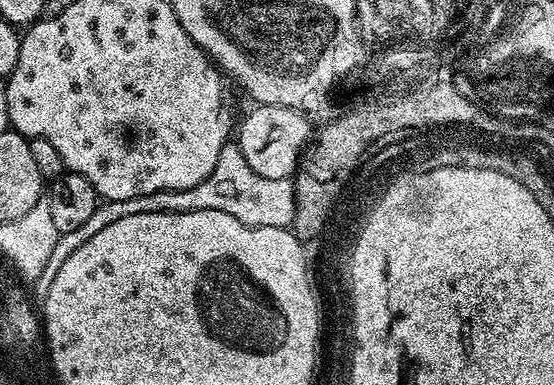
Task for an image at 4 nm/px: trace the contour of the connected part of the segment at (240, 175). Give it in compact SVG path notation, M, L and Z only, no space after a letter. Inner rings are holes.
M227 142L220 150L220 158L216 158L216 166L212 166L212 174L204 178L195 188L188 190L172 190L171 192L153 192L127 200L108 200L99 203L96 214L88 218L76 230L61 233L56 242L56 248L48 260L44 272L36 283L39 293L45 294L52 278L56 278L56 270L79 246L84 246L88 238L100 234L104 226L117 222L120 218L128 218L128 214L148 214L149 212L191 212L192 210L224 210L224 214L232 214L232 218L240 218L242 224L253 228L260 226L276 226L277 228L290 228L294 223L298 197L293 179L264 178L256 174L248 162L244 162L244 154L239 150L237 143Z

